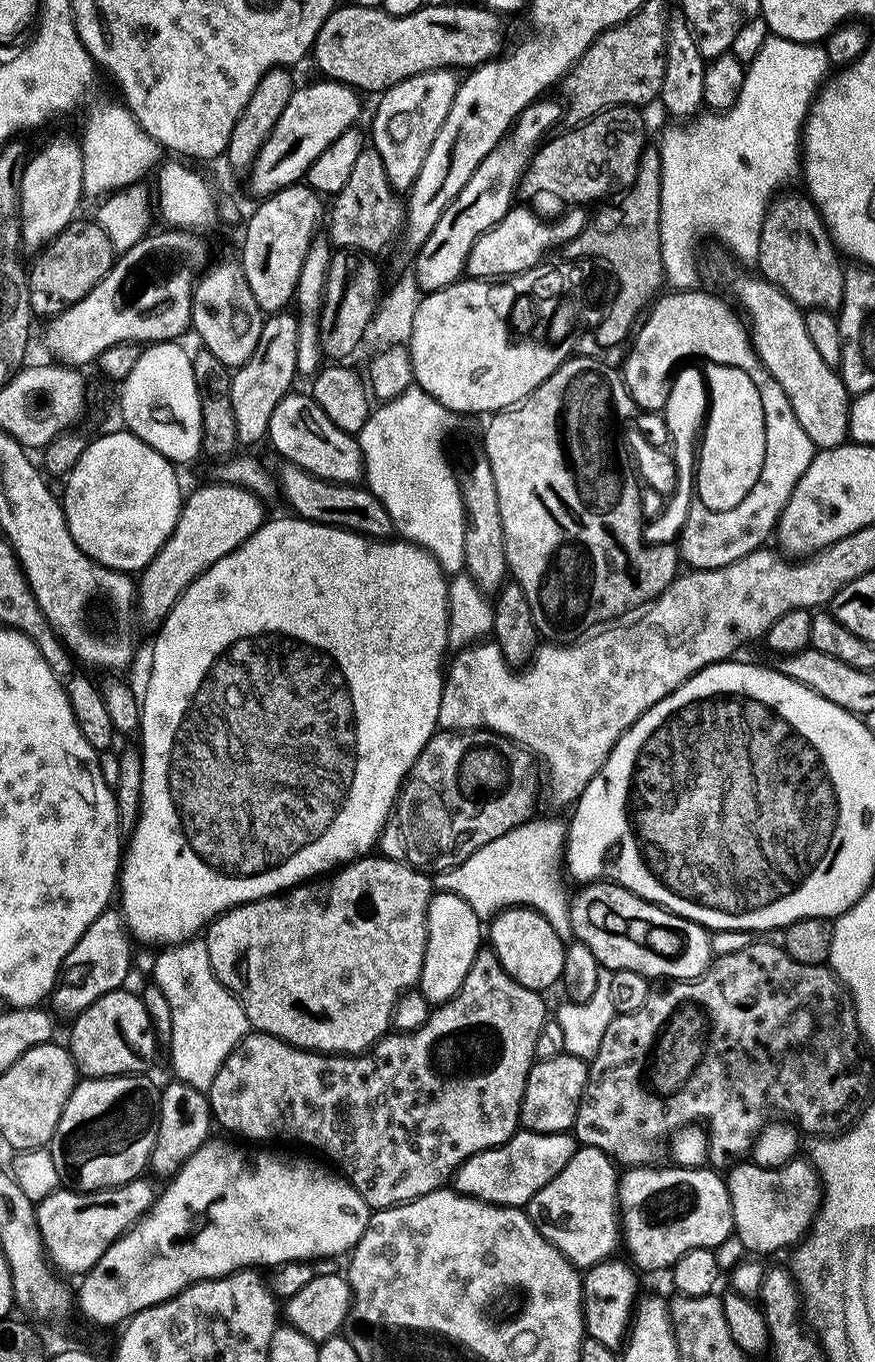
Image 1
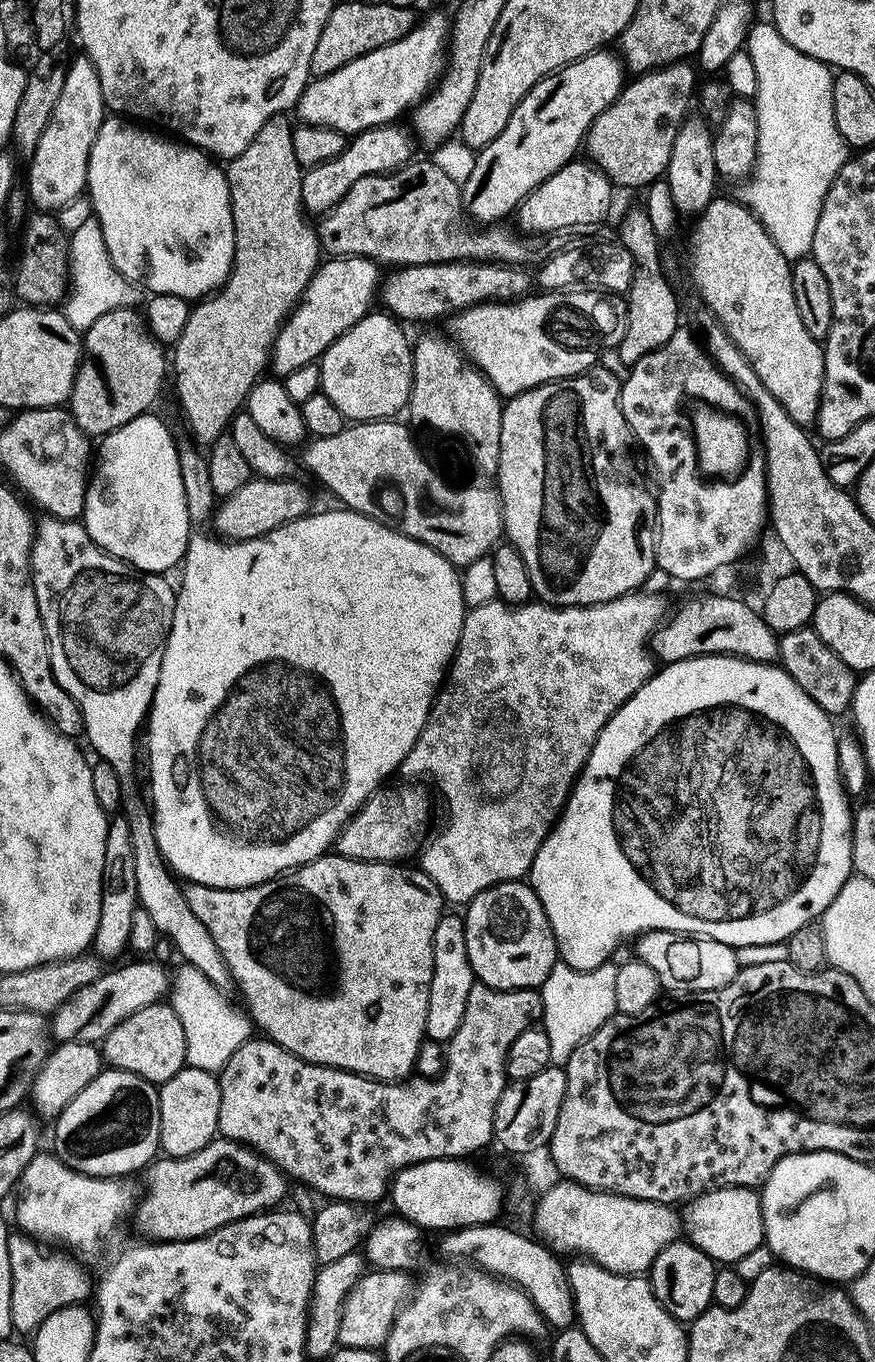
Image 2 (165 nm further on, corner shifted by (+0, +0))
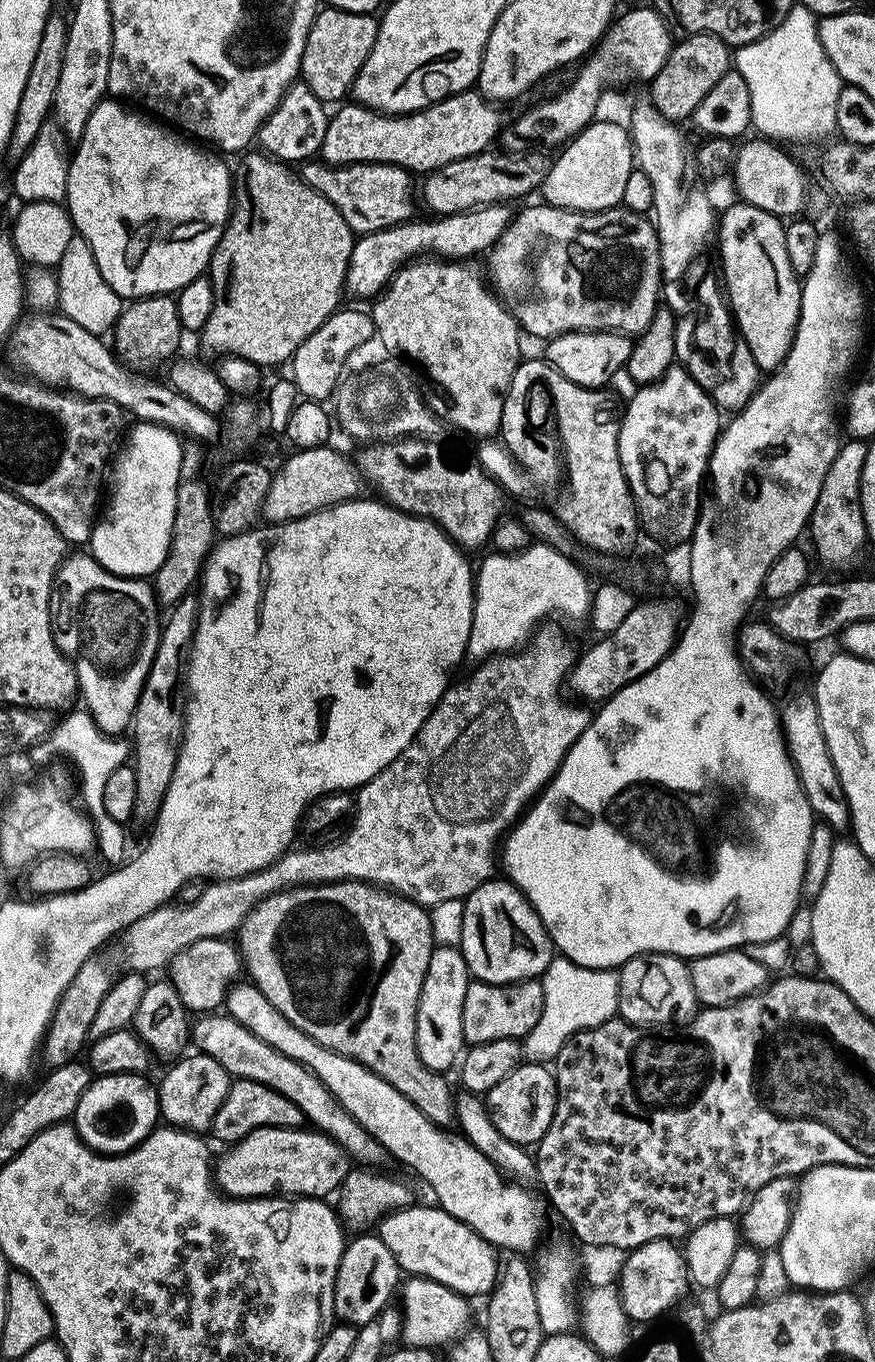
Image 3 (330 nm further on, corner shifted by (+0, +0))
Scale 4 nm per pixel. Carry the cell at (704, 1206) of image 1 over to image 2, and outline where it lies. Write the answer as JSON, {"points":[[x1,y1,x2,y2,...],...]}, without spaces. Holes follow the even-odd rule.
{"points":[[714,1188,687,1205,682,1228,687,1239,707,1256,724,1266,735,1265,750,1250,764,1244,764,1219,760,1209,760,1192,756,1188]]}

